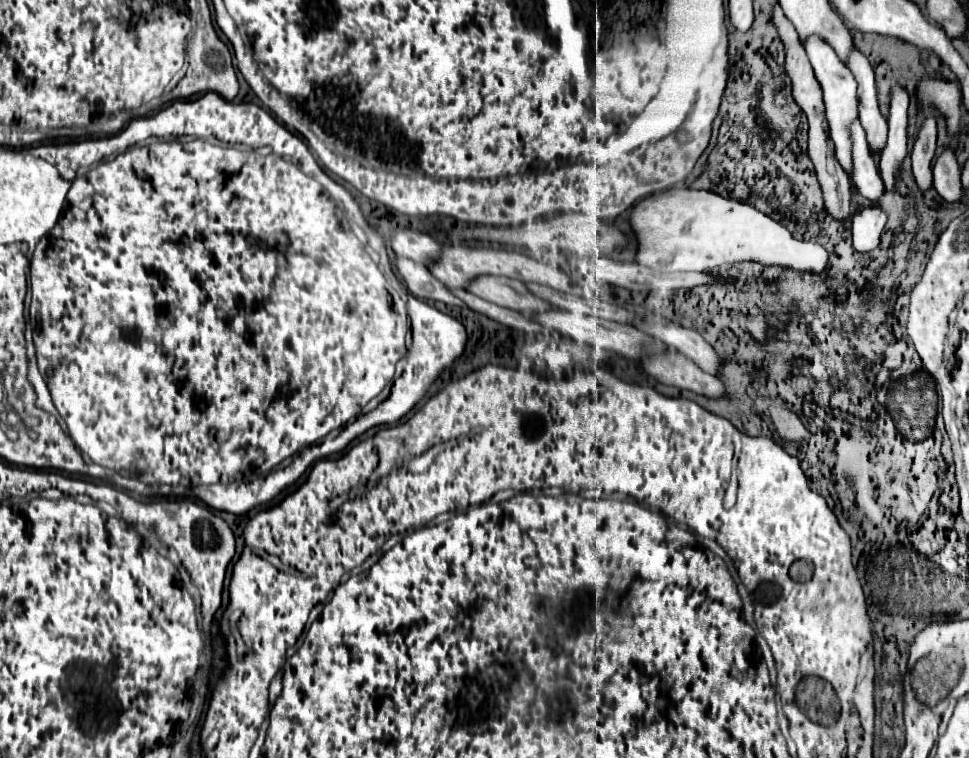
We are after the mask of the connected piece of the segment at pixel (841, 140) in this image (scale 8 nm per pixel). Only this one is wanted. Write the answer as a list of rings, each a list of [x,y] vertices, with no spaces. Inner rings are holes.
[[[809,35],[801,43],[803,43],[803,49],[811,61],[813,71],[815,71],[815,79],[819,81],[819,85],[823,89],[825,115],[827,115],[827,123],[829,123],[829,135],[835,143],[835,155],[839,159],[841,167],[849,173],[851,171],[851,141],[847,135],[847,127],[853,119],[857,119],[857,93],[855,93],[857,83],[855,83],[851,71],[847,71],[845,63],[835,55],[835,51],[819,35]]]

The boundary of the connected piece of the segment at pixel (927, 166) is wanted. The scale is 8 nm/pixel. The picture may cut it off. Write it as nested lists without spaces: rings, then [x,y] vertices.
[[[929,115],[917,133],[917,139],[911,149],[911,161],[913,161],[913,175],[917,179],[919,189],[929,189],[933,183],[931,175],[931,161],[935,155],[935,141],[937,141],[937,125],[935,117]]]

